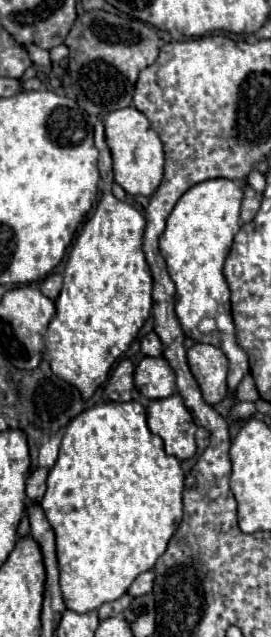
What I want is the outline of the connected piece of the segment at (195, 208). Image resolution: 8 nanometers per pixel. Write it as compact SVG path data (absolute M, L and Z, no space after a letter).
M209 179L197 183L181 195L159 239L161 255L167 263L169 277L177 287L175 313L183 327L183 333L197 343L211 343L223 349L229 359L227 385L231 393L237 389L243 375L249 373L247 353L235 337L229 287L223 275L225 257L231 249L235 233L241 229L241 199L243 191L231 179Z

